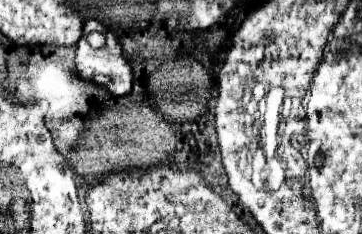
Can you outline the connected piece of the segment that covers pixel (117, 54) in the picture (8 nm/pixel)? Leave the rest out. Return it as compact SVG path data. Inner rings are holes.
M96 19L86 21L84 33L82 33L80 41L76 43L76 69L78 69L78 75L80 75L80 77L84 77L86 81L92 81L92 83L96 83L96 85L106 87L106 89L108 89L110 93L114 93L114 95L128 95L128 93L132 91L132 79L134 79L132 67L130 67L128 59L124 57L124 51L122 51L122 45L120 45L118 37L116 37L114 31L110 31L106 25L102 25L102 23L96 21ZM92 31L100 31L100 33L106 35L106 47L96 49L96 47L92 47L92 45L88 43L88 35L90 35Z

